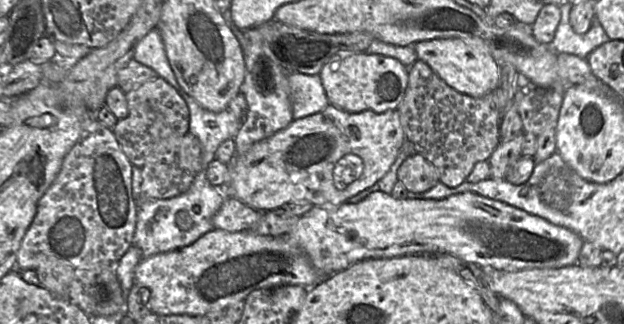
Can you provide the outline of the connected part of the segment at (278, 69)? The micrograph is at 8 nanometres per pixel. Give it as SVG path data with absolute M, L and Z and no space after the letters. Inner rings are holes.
M275 19L268 21L268 25L262 27L239 29L235 26L235 28L231 27L231 30L243 47L246 67L241 93L246 98L248 108L246 117L234 137L235 155L242 155L254 143L272 136L294 121L288 81L289 72L282 66L271 49L273 42L293 31L290 31L290 25Z

